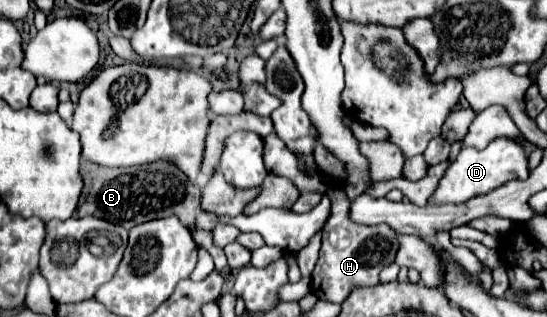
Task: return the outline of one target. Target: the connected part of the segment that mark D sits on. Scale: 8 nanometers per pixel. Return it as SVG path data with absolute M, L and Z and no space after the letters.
M500 137L490 141L490 145L482 151L476 149L462 149L456 157L456 161L452 161L448 165L448 169L444 171L438 189L432 193L432 197L428 199L428 203L448 203L448 205L460 205L466 203L468 199L476 197L476 195L484 195L490 193L494 189L498 189L500 185L514 181L514 179L526 179L530 175L528 171L528 159L526 153L520 145L516 145L512 139L508 137Z

